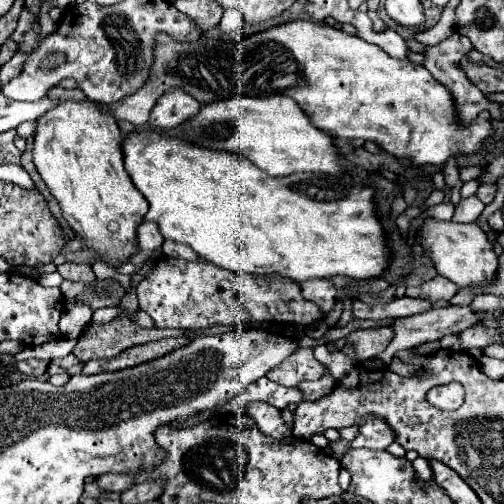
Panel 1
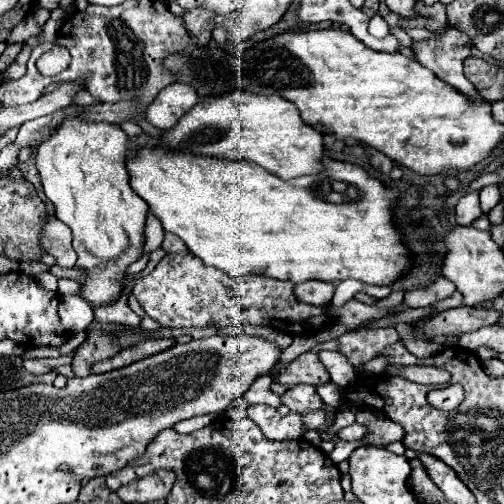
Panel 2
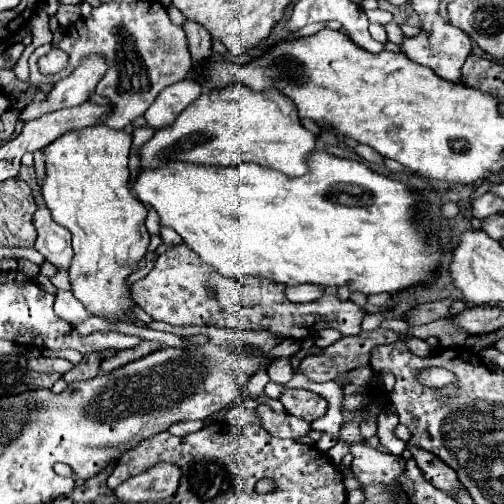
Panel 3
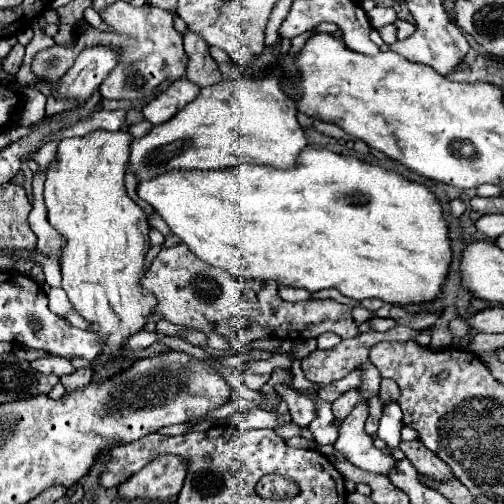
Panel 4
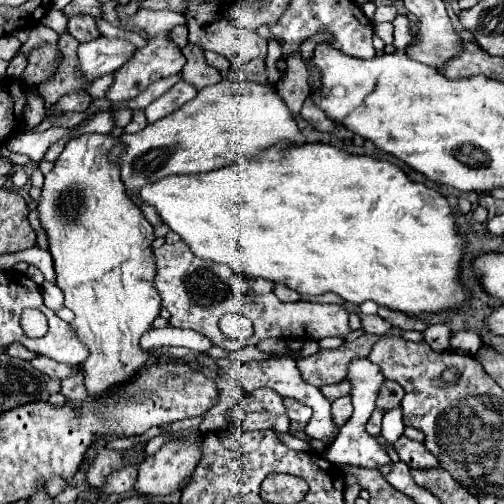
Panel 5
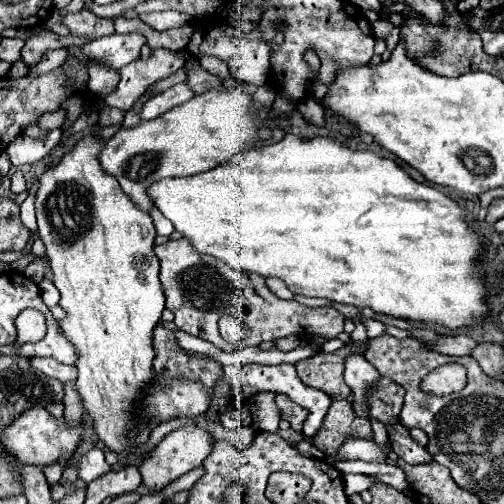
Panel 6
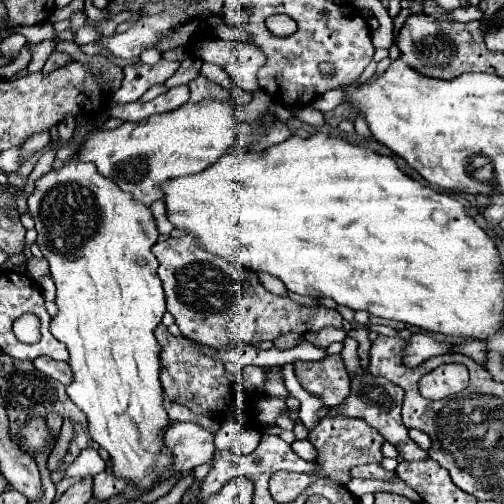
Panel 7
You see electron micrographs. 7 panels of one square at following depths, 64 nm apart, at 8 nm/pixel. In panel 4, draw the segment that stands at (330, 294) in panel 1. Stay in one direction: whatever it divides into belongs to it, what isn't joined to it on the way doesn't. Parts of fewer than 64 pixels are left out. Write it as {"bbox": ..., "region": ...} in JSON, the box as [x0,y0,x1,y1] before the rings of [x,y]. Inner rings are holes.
{"bbox":[280,286,312,302],"region":[[[282,286],[280,288],[280,296],[288,302],[304,302],[304,300],[310,300],[312,294],[306,292],[306,290],[300,290],[300,288],[288,288],[288,286]]]}

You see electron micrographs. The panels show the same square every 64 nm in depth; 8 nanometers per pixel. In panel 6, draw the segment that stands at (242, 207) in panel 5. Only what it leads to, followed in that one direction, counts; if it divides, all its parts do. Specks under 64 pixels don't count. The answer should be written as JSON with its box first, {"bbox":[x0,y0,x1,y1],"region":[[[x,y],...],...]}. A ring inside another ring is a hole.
{"bbox":[148,134,488,328],"region":[[[286,134],[280,142],[274,144],[262,144],[248,152],[240,152],[240,156],[228,160],[228,164],[222,164],[220,168],[212,168],[202,174],[194,174],[188,178],[164,178],[160,182],[154,182],[148,188],[148,196],[152,198],[154,206],[174,224],[176,232],[180,232],[184,238],[190,240],[196,252],[214,256],[226,264],[230,264],[234,270],[242,270],[248,274],[260,274],[264,278],[280,278],[286,282],[286,286],[294,294],[304,296],[322,296],[330,298],[334,302],[352,304],[356,308],[370,306],[376,312],[384,312],[396,318],[408,318],[408,320],[424,320],[424,322],[438,322],[446,328],[462,328],[462,326],[474,326],[482,322],[484,314],[488,312],[488,306],[484,304],[484,284],[482,284],[482,268],[474,266],[474,260],[482,252],[482,242],[478,236],[466,226],[464,218],[458,214],[458,204],[438,192],[432,186],[420,184],[412,180],[394,160],[380,158],[370,150],[348,150],[340,146],[338,142],[330,138],[314,138],[314,140],[302,140],[294,134]]]}

